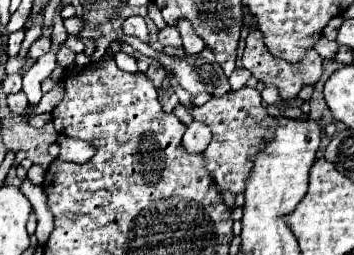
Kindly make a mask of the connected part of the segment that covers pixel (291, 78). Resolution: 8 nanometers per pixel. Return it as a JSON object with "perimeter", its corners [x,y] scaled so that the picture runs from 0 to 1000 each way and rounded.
{"perimeter":[[[715,118],[703,141],[698,141],[698,180],[692,180],[692,204],[686,204],[686,259],[698,275],[709,275],[709,290],[743,322],[749,337],[777,337],[788,353],[788,376],[799,392],[822,392],[822,384],[839,384],[845,353],[856,337],[890,337],[912,290],[912,227],[890,204],[890,196],[873,196],[867,220],[845,243],[845,251],[816,251],[794,227],[777,227],[760,212],[754,180],[743,173],[743,141],[732,118]]]}

